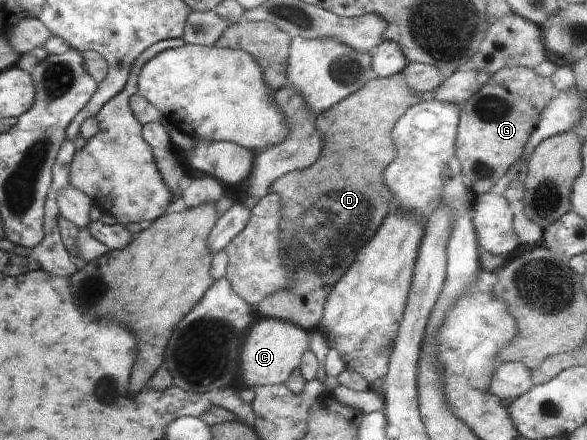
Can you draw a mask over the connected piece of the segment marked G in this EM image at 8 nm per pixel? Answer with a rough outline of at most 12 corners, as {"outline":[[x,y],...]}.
{"outline":[[504,67],[462,102],[456,168],[473,197],[520,159],[557,90]]}

